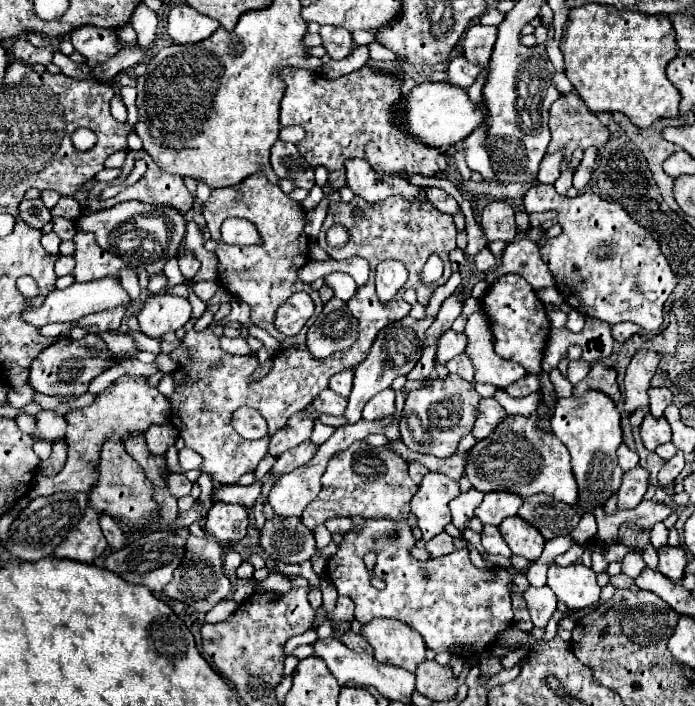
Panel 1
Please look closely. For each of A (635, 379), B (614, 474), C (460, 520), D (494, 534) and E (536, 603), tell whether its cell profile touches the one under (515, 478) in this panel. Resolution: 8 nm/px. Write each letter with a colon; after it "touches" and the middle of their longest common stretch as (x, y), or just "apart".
A: apart
B: touches (570, 463)
C: touches (479, 490)
D: apart
E: apart

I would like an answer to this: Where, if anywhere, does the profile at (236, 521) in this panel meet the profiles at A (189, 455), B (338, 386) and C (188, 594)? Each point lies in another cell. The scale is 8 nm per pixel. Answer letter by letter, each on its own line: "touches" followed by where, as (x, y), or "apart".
A: apart
B: apart
C: touches (213, 538)

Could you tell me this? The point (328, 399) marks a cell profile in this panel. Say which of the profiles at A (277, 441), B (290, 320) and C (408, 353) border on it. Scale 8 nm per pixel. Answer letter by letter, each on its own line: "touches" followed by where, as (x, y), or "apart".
A: touches (313, 410)
B: apart
C: touches (345, 408)

